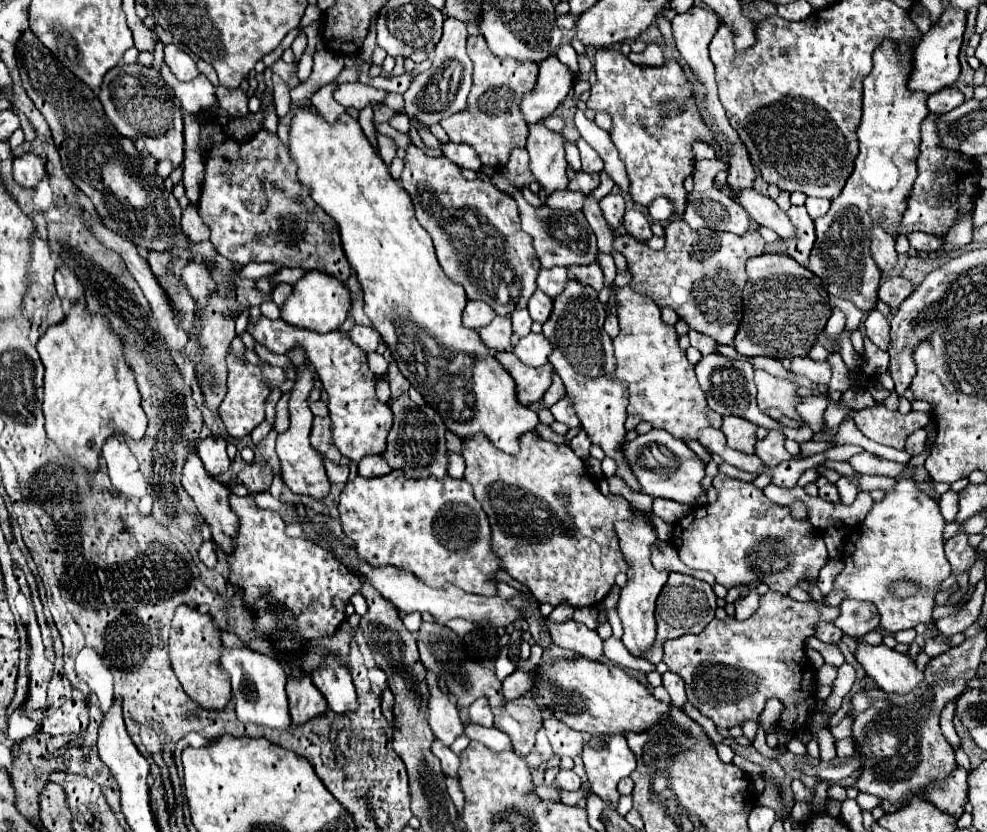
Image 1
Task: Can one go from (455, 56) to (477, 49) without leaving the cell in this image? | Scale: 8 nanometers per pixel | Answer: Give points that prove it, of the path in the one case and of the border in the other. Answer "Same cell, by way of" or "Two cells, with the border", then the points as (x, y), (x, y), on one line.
Two cells, with the border (440, 123), (452, 116), (452, 114), (465, 110), (467, 106), (467, 99), (473, 84), (473, 64), (467, 53), (467, 39), (469, 37)

